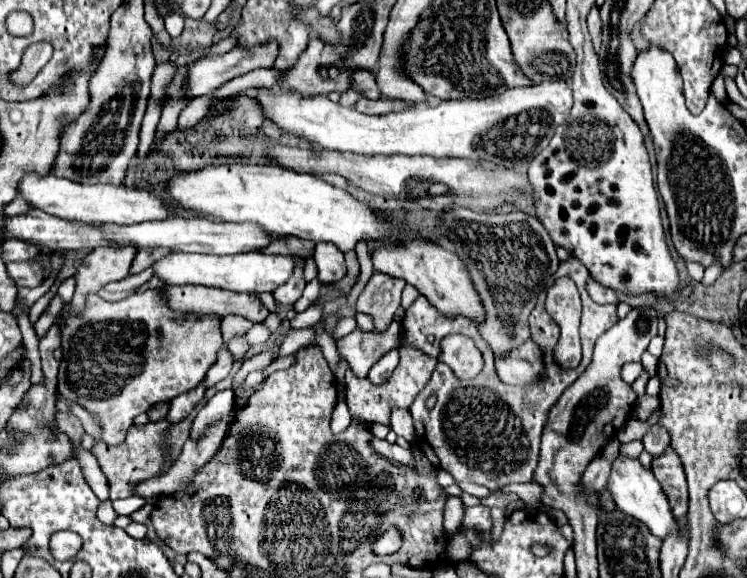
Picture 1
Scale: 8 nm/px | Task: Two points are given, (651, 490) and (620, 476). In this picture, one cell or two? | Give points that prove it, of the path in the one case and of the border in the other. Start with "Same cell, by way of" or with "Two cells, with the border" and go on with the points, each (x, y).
Same cell, by way of (632, 485)

